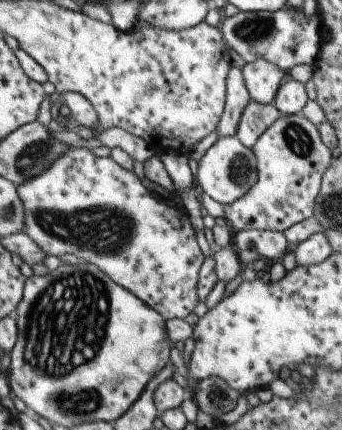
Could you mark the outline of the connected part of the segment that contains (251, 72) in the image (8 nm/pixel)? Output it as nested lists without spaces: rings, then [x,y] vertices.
[[[265,59],[246,63],[242,69],[252,100],[266,105],[274,102],[278,90],[288,77],[282,68]]]

